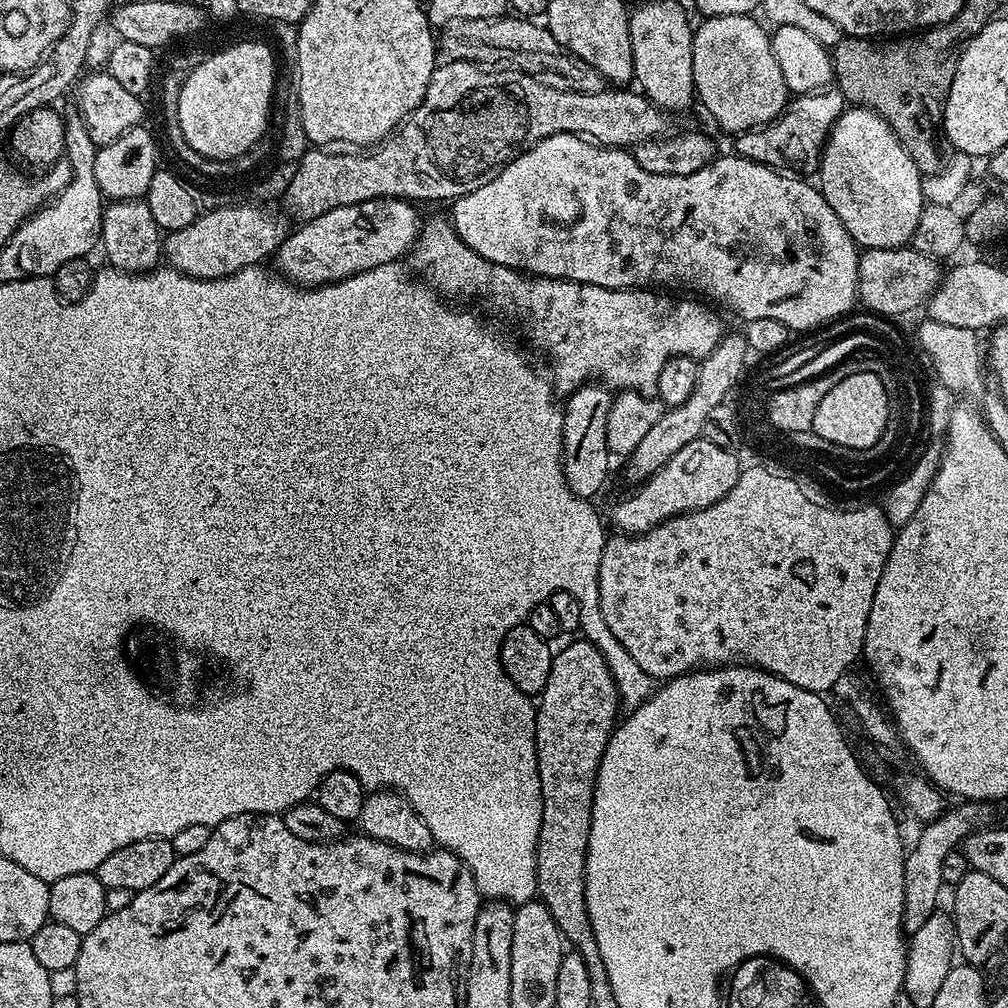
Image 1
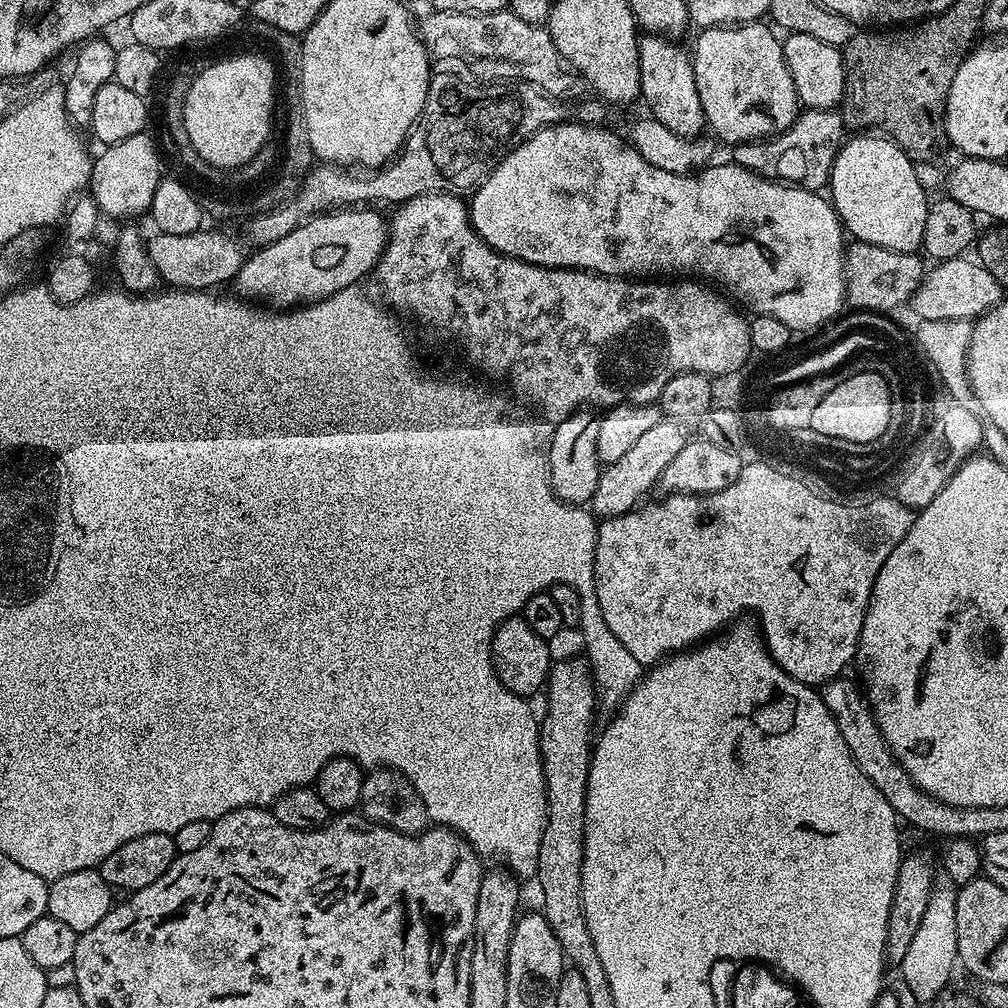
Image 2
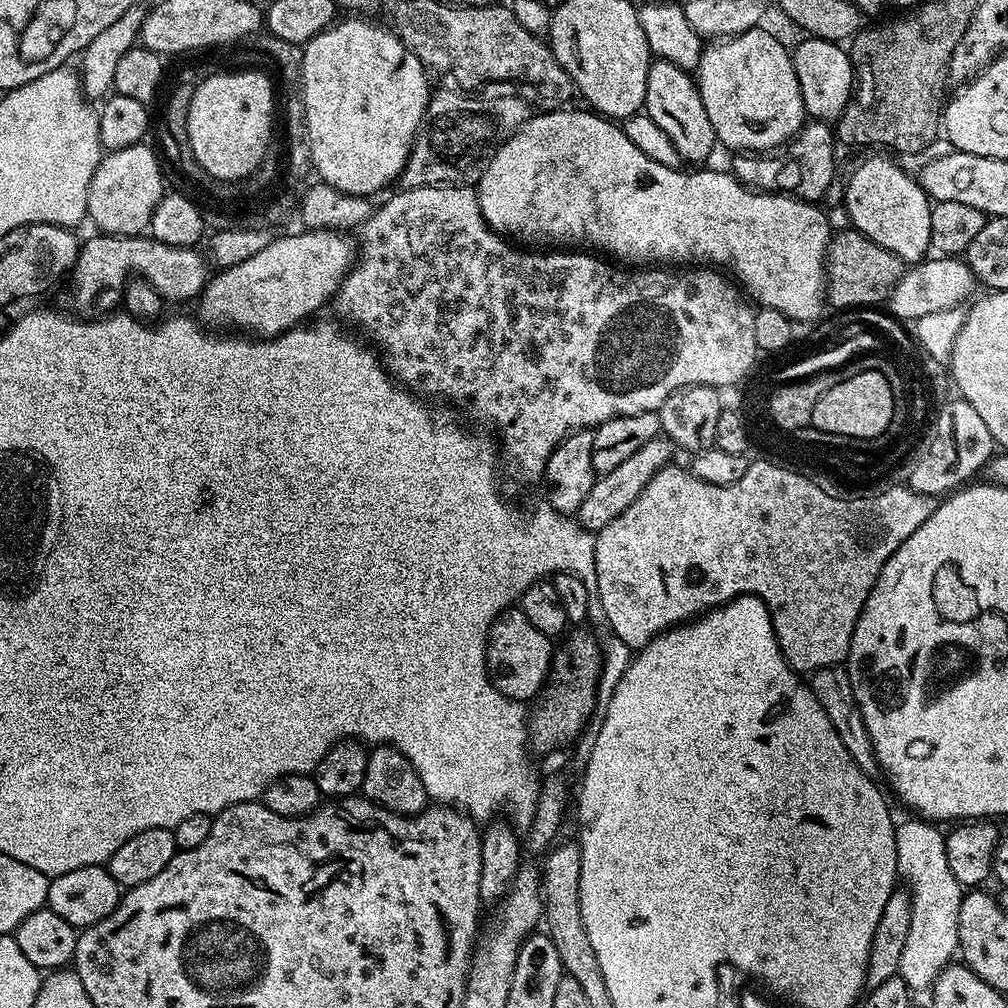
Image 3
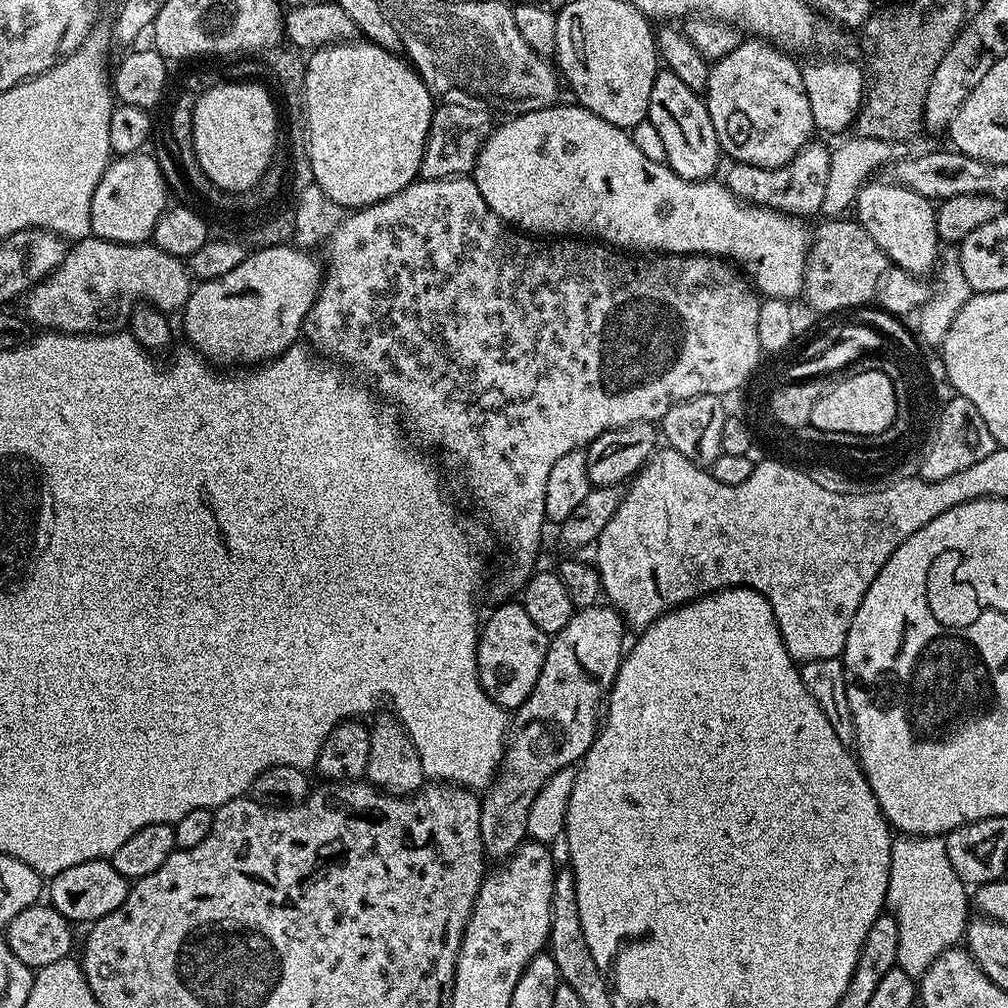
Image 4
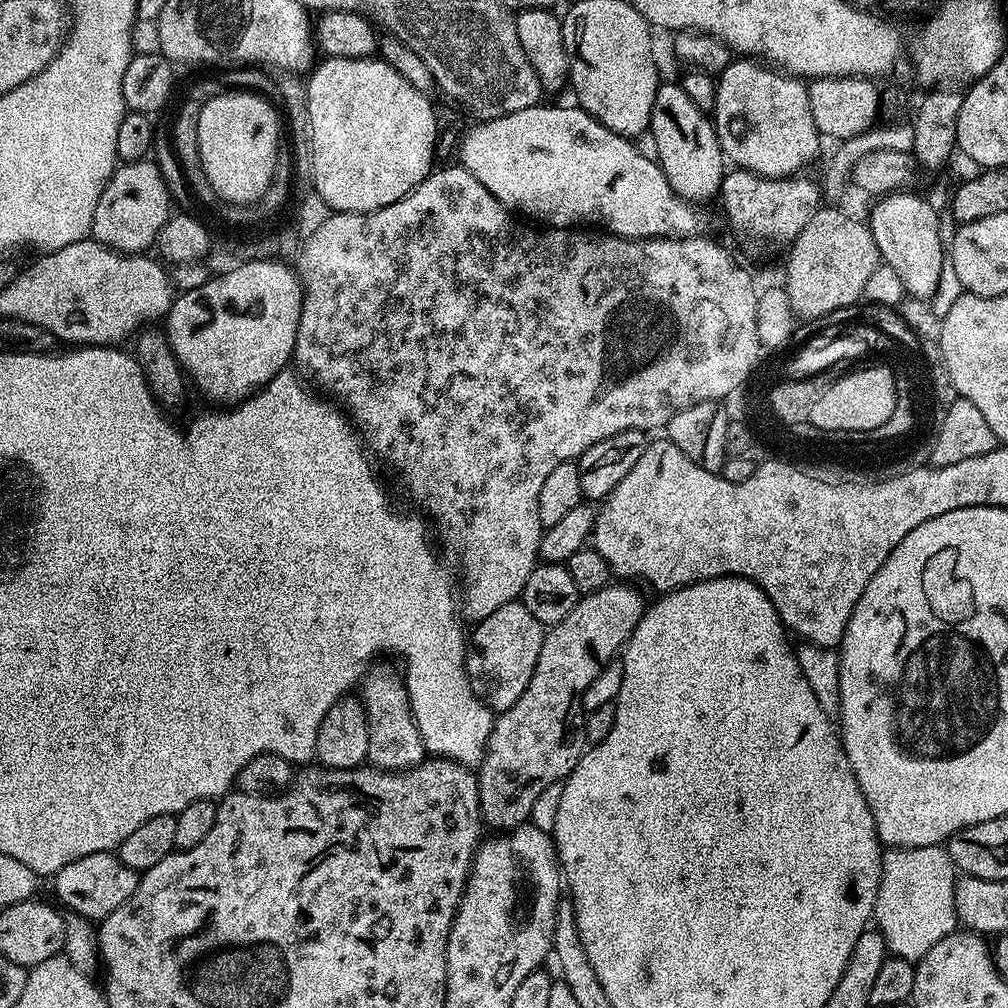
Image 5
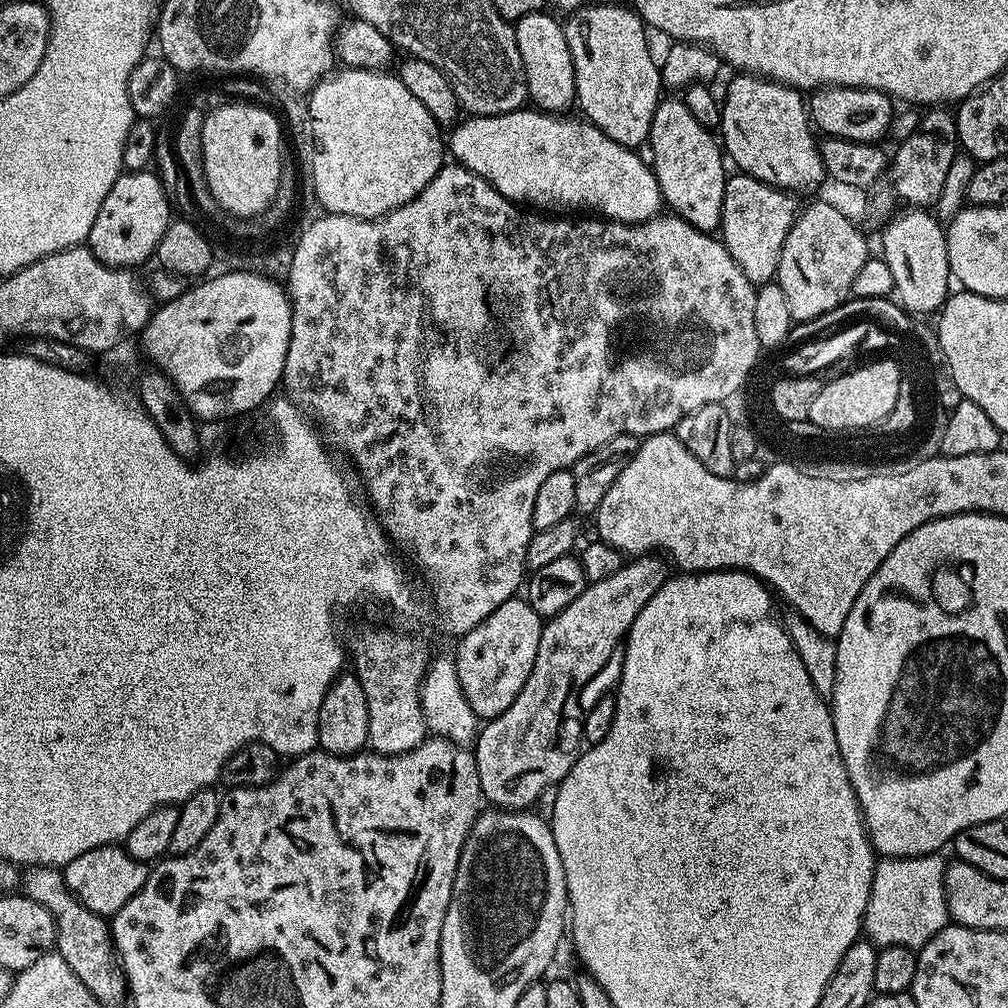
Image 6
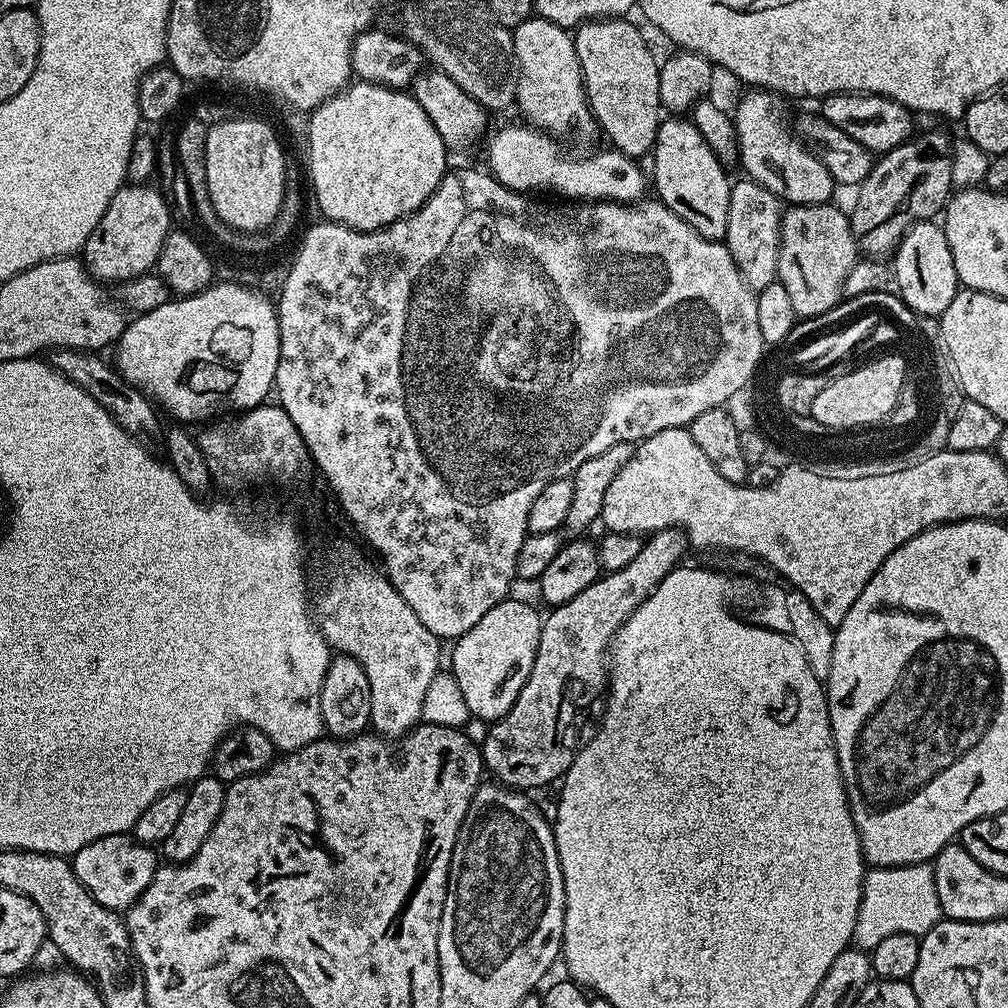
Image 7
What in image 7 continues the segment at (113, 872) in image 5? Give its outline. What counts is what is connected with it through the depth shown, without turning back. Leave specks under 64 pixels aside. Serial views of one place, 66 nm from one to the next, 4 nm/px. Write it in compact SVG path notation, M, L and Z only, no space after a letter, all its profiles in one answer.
M119 832L106 838L98 838L90 842L90 846L82 846L70 863L78 882L86 886L89 894L102 906L113 912L123 913L132 907L141 894L150 886L158 867L158 861L151 847L140 843L135 835Z

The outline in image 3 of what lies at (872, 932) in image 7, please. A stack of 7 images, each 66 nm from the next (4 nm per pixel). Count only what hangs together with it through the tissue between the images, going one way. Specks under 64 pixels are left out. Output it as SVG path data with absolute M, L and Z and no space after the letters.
M923 818L911 819L901 819L896 826L896 870L899 879L909 884L907 887L914 897L910 935L906 937L906 946L902 950L898 974L905 980L908 989L918 994L927 993L940 971L953 963L957 955L958 914L966 892L950 870L950 862L946 858L945 833L939 832L935 823Z

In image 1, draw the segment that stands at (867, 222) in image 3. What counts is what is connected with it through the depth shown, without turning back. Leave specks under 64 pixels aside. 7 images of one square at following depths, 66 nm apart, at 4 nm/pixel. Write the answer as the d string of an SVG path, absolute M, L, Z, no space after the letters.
M849 107L836 119L832 131L820 154L818 169L820 193L830 202L830 210L838 214L842 226L861 249L903 248L911 241L914 230L918 230L918 218L922 218L925 199L922 194L922 173L914 158L898 142L891 126L868 108Z

